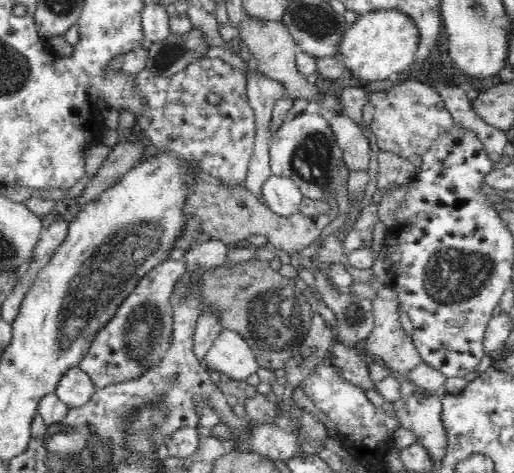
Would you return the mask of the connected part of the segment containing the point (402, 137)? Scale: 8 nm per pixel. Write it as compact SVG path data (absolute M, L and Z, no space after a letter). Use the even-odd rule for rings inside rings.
M406 76L388 91L368 93L368 102L362 114L362 118L376 136L379 150L408 159L413 155L422 156L441 131L457 126L439 91L435 91L432 85L411 80Z

